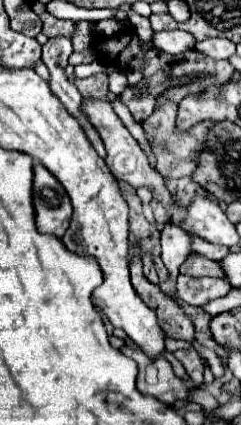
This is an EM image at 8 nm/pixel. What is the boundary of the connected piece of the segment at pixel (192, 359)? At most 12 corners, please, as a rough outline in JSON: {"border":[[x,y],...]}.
{"border":[[194,349],[174,351],[188,377],[202,385],[202,359]]}

